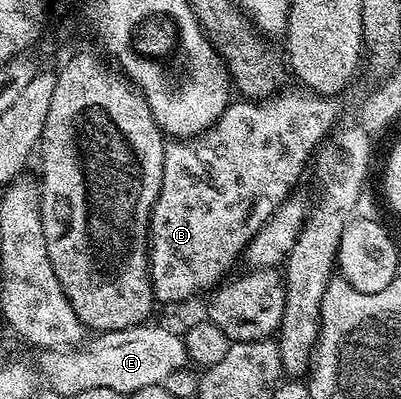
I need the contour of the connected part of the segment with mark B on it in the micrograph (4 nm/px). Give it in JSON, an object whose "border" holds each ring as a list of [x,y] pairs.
{"border":[[[292,91],[289,95],[285,93],[277,93],[271,99],[263,101],[236,101],[229,102],[227,109],[220,115],[219,121],[215,125],[208,128],[203,135],[199,136],[195,141],[192,139],[177,139],[164,144],[164,168],[162,169],[162,189],[158,193],[158,197],[154,201],[154,209],[152,210],[152,220],[148,222],[148,234],[150,236],[150,246],[148,248],[148,272],[152,278],[152,294],[155,302],[170,303],[177,305],[185,299],[191,299],[199,296],[200,291],[211,292],[213,288],[220,285],[229,278],[232,266],[236,262],[241,262],[242,256],[245,254],[247,247],[250,245],[252,238],[267,223],[267,219],[274,213],[276,209],[290,195],[297,190],[296,182],[300,179],[300,174],[304,171],[304,162],[313,158],[314,152],[325,142],[328,130],[332,127],[332,122],[336,119],[340,107],[335,98],[332,97],[310,97],[312,99],[303,99],[298,92]]]}

